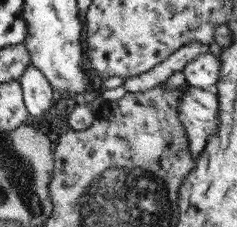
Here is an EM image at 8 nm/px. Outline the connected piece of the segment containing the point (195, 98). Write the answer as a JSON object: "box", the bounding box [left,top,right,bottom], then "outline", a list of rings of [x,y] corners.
{"box":[177,84,218,157],"outline":[[[185,84],[184,94],[180,97],[177,109],[178,118],[186,135],[190,154],[196,157],[200,154],[200,151],[203,151],[208,136],[216,130],[216,119],[218,116],[218,99],[216,93],[213,90],[203,90]]]}

